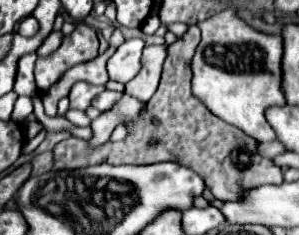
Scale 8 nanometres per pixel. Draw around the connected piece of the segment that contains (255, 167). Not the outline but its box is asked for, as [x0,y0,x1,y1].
[55,28,283,202]

